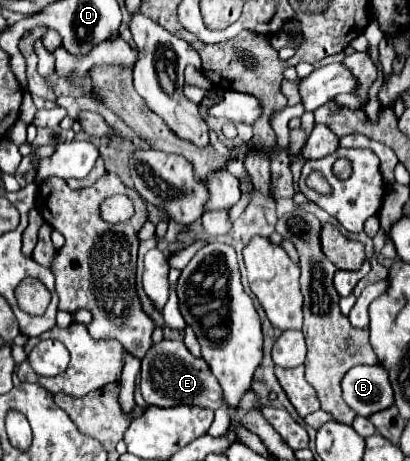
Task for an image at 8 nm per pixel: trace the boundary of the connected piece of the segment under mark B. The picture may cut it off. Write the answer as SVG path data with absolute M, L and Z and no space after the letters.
M353 366L341 380L343 400L359 416L371 416L393 404L393 390L383 366Z

